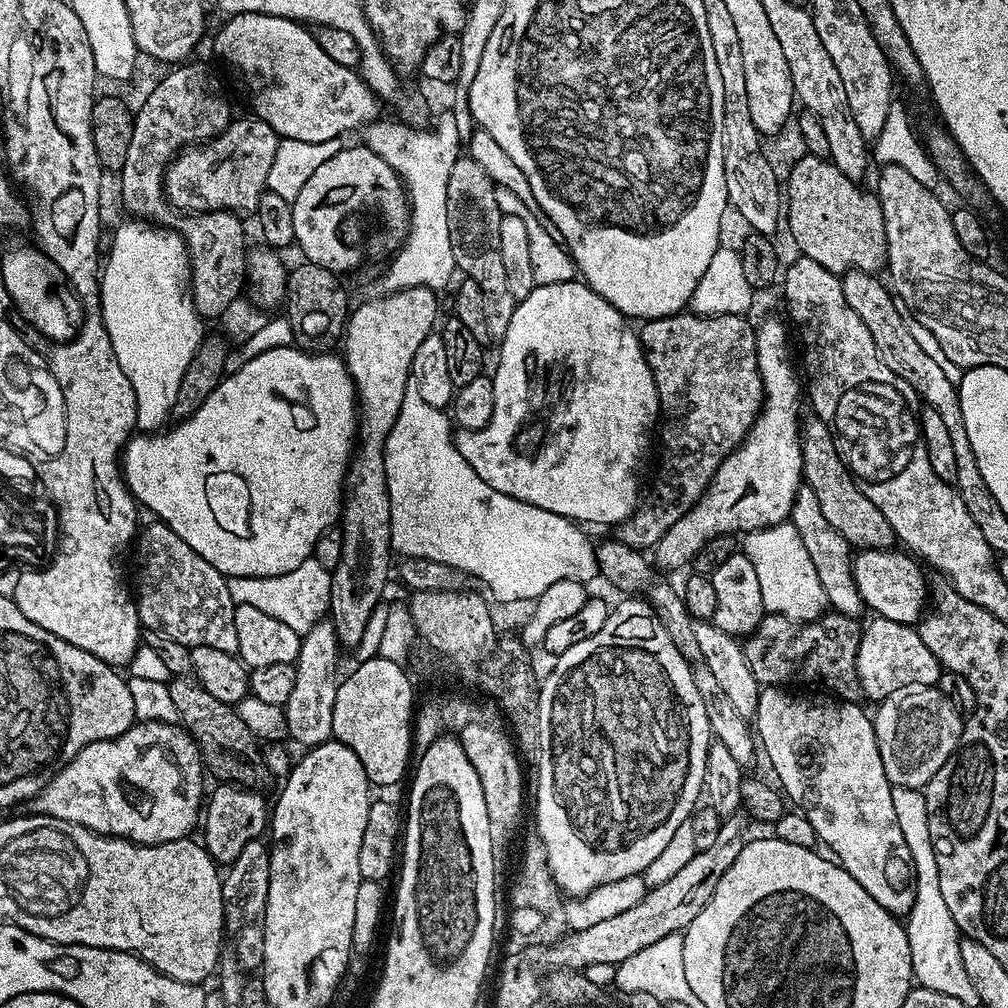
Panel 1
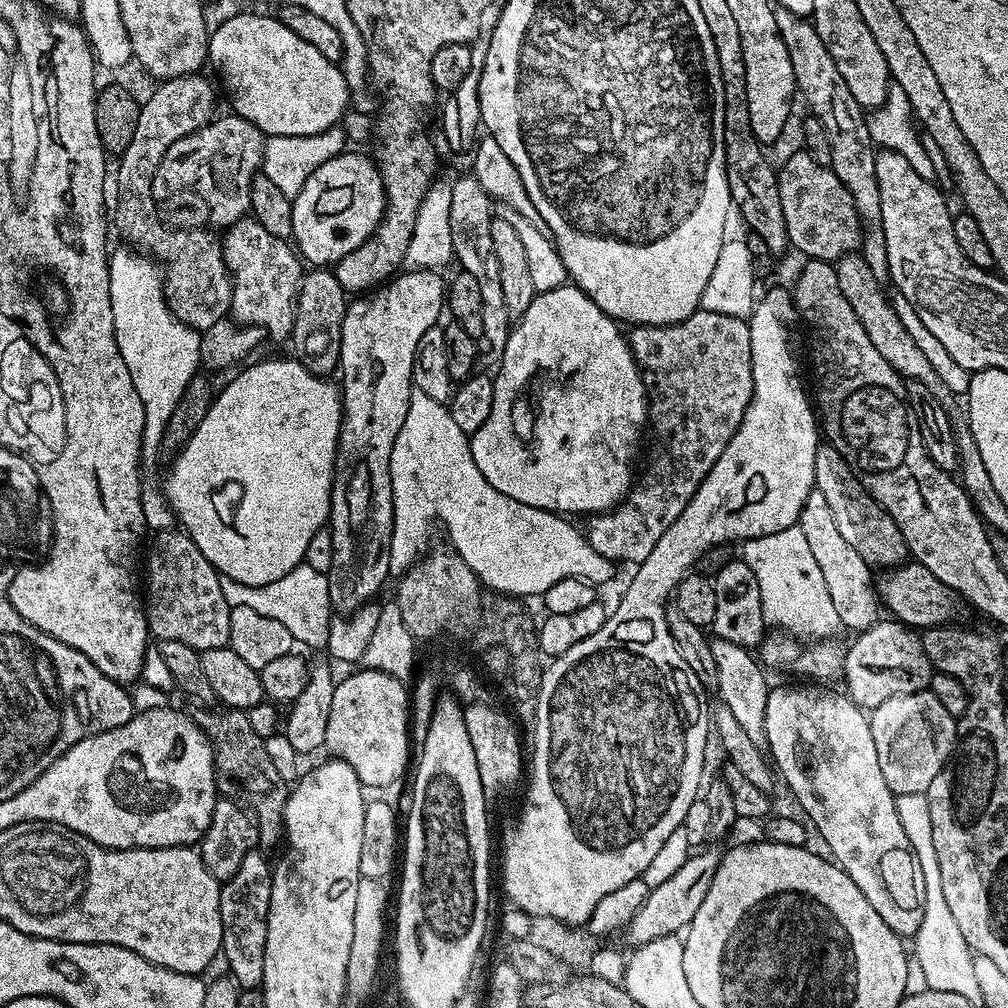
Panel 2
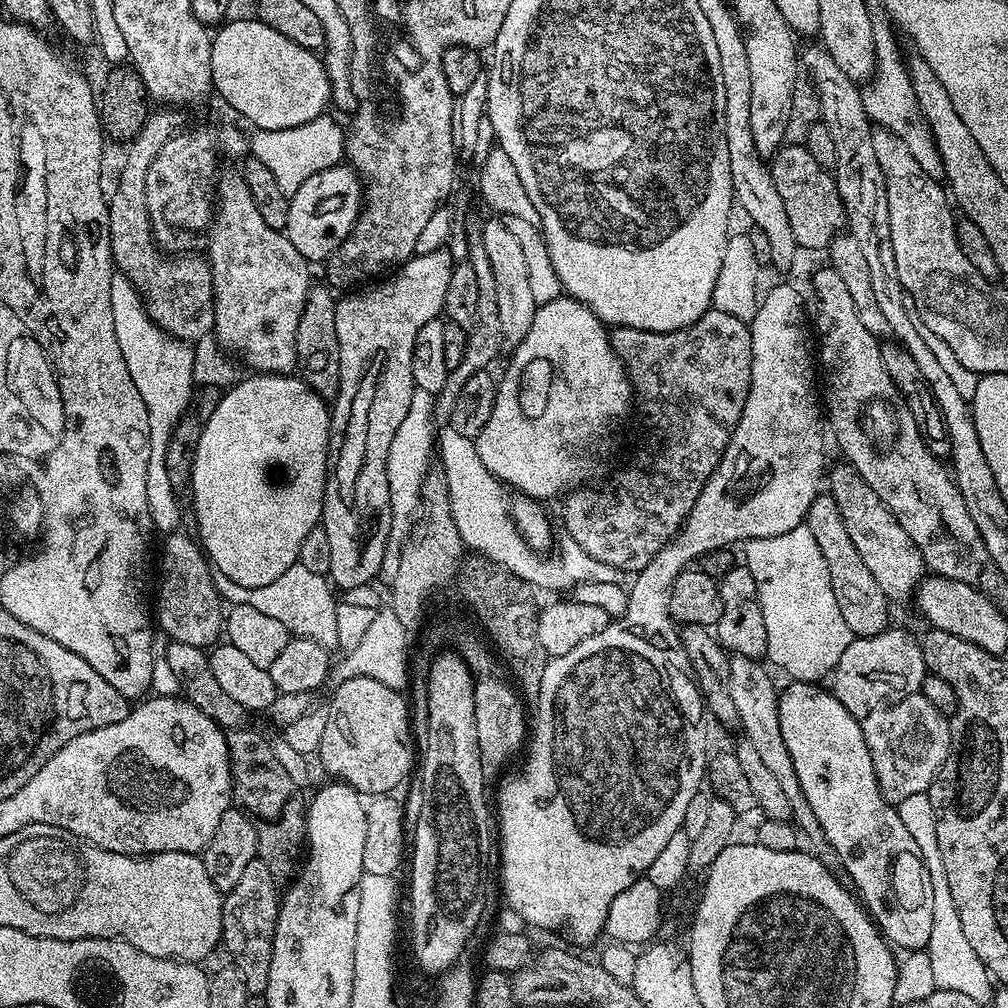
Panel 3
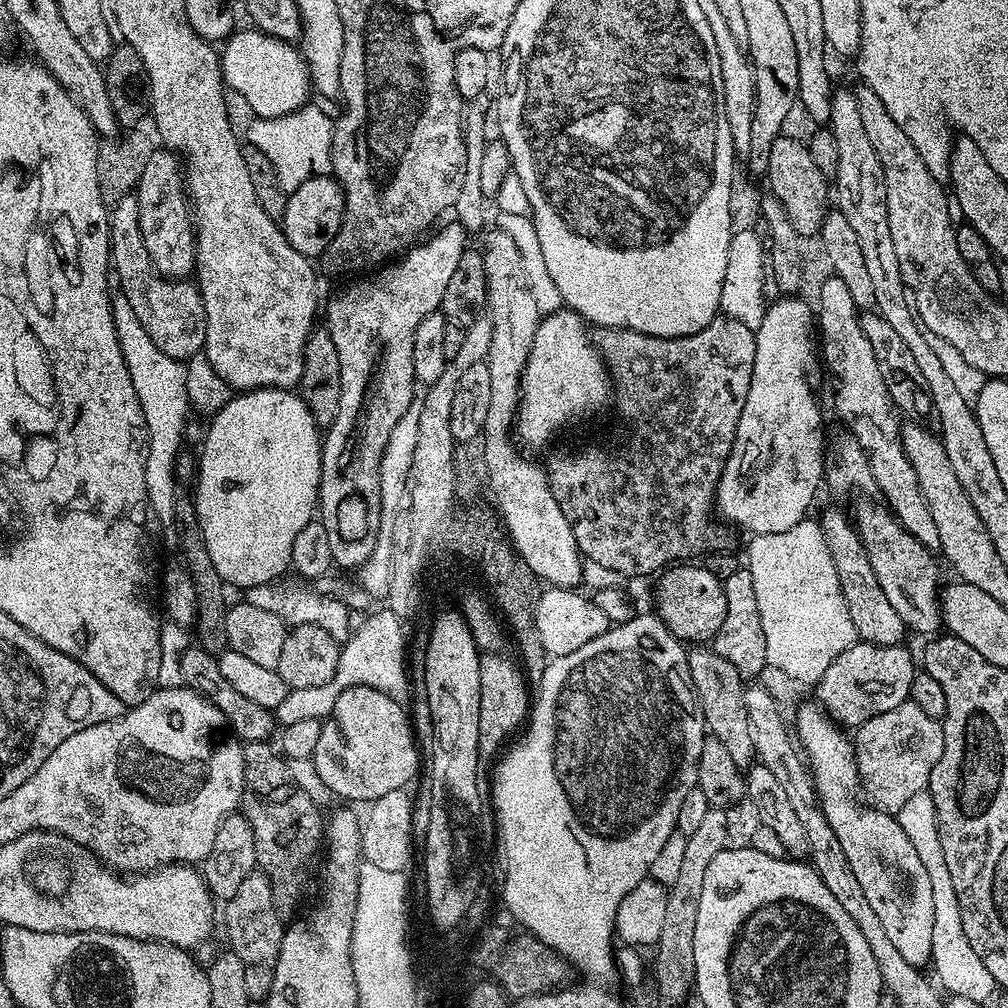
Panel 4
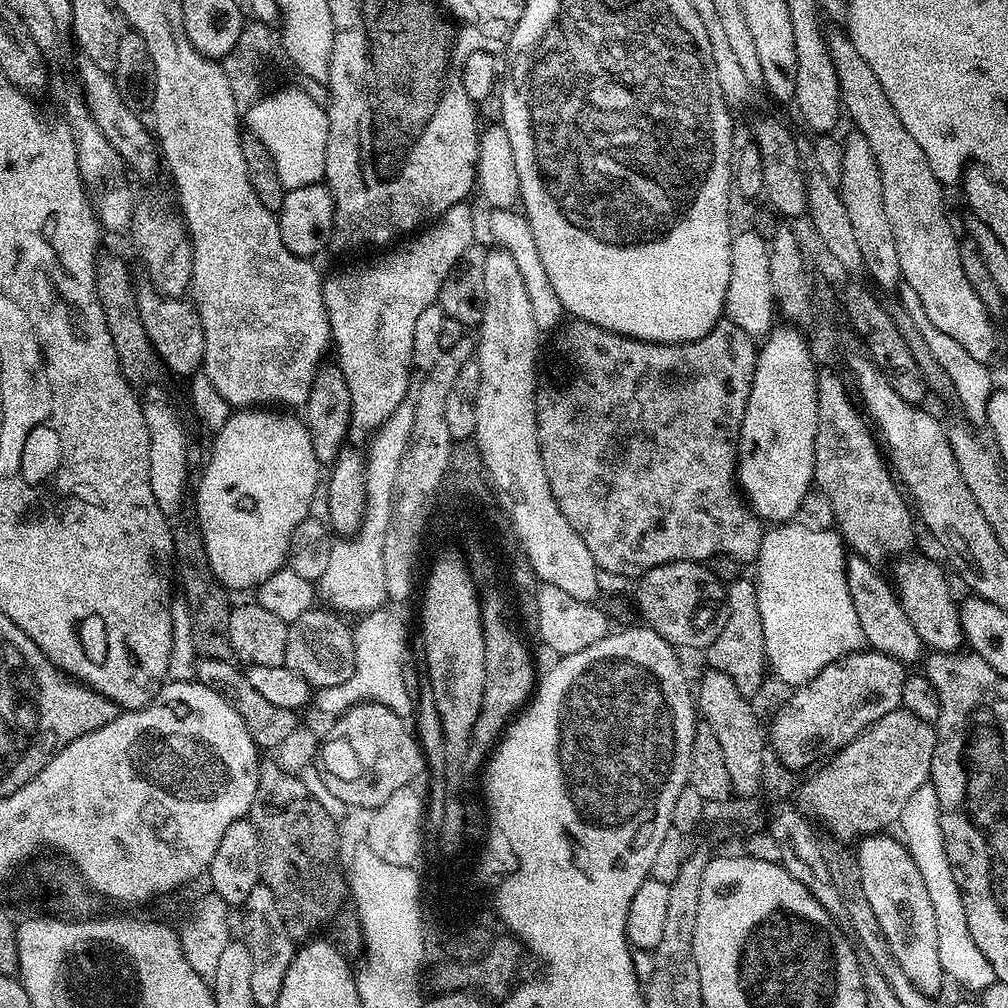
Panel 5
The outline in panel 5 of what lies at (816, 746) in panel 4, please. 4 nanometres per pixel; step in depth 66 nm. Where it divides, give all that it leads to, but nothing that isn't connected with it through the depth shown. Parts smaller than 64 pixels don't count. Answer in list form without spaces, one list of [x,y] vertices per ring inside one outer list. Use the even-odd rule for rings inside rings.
[[[892,834],[865,836],[855,845],[856,870],[860,873],[862,890],[866,890],[866,899],[874,914],[878,914],[878,926],[882,926],[882,934],[894,958],[918,991],[936,998],[944,988],[946,977],[942,958],[938,958],[938,922],[934,919],[934,906],[908,847],[895,835],[888,835]]]

